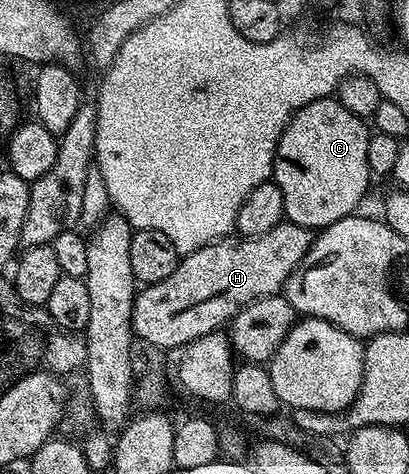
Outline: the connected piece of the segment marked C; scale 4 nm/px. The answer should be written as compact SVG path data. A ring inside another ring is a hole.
M334 96L318 97L313 103L309 103L305 107L296 109L291 114L291 121L285 127L285 131L281 135L281 139L277 143L277 151L275 152L275 168L273 170L273 180L277 183L277 187L281 187L281 199L285 199L284 218L292 221L295 225L300 225L312 231L322 231L328 229L333 223L337 223L337 219L345 219L352 216L356 212L355 209L363 201L363 196L367 193L367 188L371 185L373 174L369 167L369 129L366 129L364 118L353 115L353 111L349 111L349 107L341 107L341 103Z

